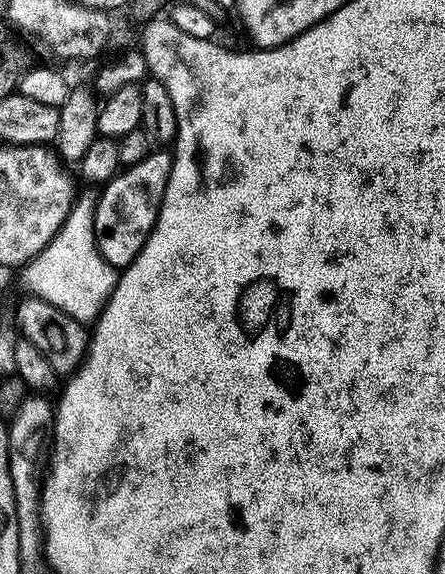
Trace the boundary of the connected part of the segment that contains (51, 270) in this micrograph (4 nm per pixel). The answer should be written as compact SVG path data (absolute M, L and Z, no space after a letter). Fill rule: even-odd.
M75 208L49 243L25 266L26 285L33 296L41 297L74 321L90 323L102 312L116 280L116 269L102 257L89 208Z

